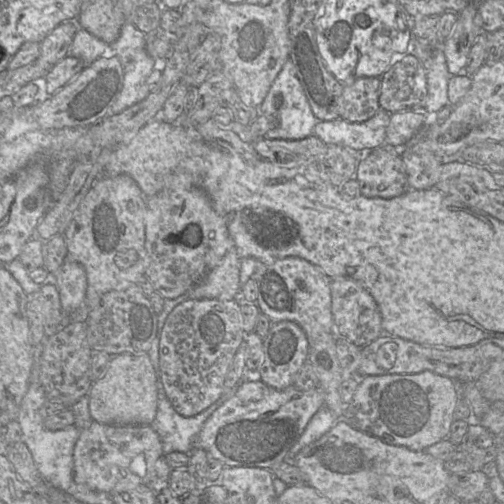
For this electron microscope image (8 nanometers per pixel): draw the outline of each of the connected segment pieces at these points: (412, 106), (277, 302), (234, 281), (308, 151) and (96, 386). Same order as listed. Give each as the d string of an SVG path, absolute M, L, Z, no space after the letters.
M413 54L396 59L381 76L380 108L388 113L423 110L427 80L421 61Z
M289 256L273 263L258 263L253 275L257 283L257 306L272 323L283 320L297 323L306 333L308 342L325 332L333 332L331 279L309 261Z
M233 244L228 249L220 264L187 292L189 299L232 300L241 290L239 275L240 258Z
M315 135L301 140L259 138L252 143L262 159L282 168L295 168L308 163L319 163L327 145Z
M148 353L112 356L104 375L93 382L89 393L92 421L112 425L151 425L157 413L156 375Z

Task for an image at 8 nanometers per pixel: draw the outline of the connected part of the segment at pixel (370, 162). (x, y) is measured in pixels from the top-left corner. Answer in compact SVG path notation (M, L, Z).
M388 143L362 156L355 178L359 183L360 195L367 198L391 199L410 190L401 151Z

